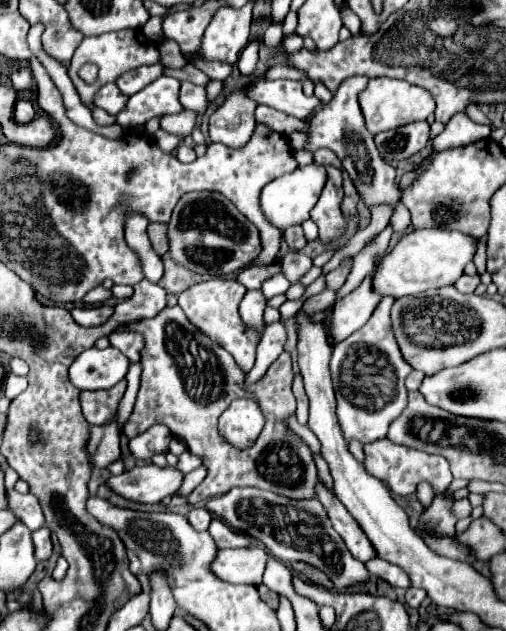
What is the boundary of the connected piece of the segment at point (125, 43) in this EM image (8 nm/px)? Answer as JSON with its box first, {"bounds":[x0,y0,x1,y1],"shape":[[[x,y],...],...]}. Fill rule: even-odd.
{"bounds":[68,29,160,108],"shape":[[[124,29],[124,31],[110,32],[108,35],[100,35],[100,37],[84,37],[84,41],[80,43],[80,47],[76,49],[74,57],[72,57],[72,63],[68,67],[68,75],[70,79],[74,81],[74,87],[82,99],[82,103],[92,108],[94,106],[93,98],[104,84],[115,82],[122,74],[130,71],[130,69],[136,69],[136,67],[142,67],[142,65],[152,65],[160,61],[160,51],[156,47],[154,41],[150,41],[140,29]],[[84,63],[96,63],[98,65],[98,79],[92,83],[92,85],[86,85],[80,77],[78,77],[78,69],[84,65]]]}

